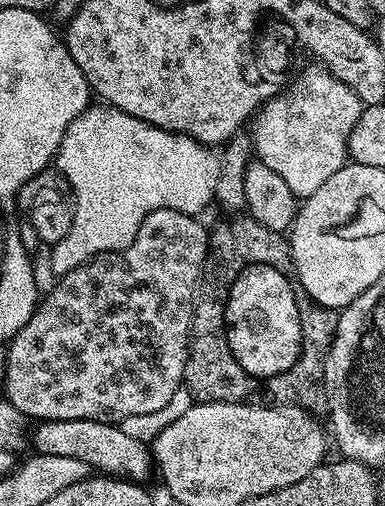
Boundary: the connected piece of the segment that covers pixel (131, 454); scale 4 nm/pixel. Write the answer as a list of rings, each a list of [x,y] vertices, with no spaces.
[[[86,419],[42,421],[35,426],[30,441],[36,453],[70,455],[74,459],[82,459],[82,463],[86,463],[101,474],[127,478],[137,483],[147,482],[148,472],[153,472],[154,469],[154,458],[149,446],[131,435],[125,435],[116,423]]]

